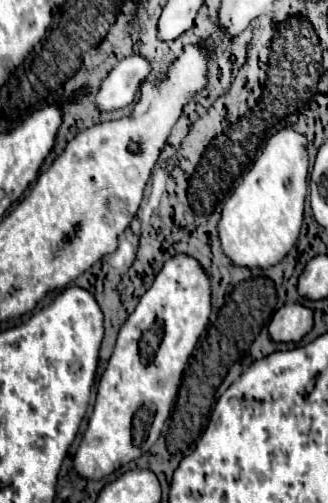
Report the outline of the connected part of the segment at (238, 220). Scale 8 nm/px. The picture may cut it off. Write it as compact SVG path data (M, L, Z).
M279 130L267 138L263 154L227 198L217 224L217 236L231 264L265 270L281 262L295 246L307 196L309 158L305 144L305 138L293 130Z

